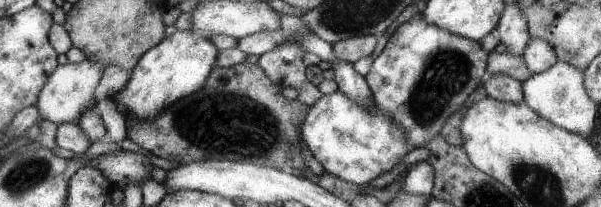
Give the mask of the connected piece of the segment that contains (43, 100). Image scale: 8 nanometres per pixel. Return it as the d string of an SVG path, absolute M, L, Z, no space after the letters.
M89 58L77 63L59 65L59 68L46 80L46 83L43 83L43 88L39 91L38 100L35 103L38 119L55 123L55 125L77 123L81 114L97 103L94 94L95 87L101 79L103 68L101 63L93 62Z

